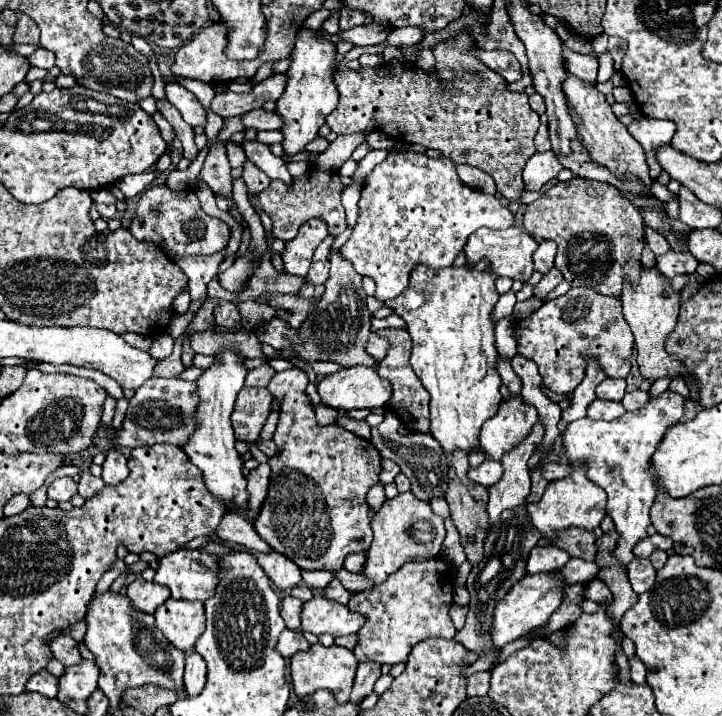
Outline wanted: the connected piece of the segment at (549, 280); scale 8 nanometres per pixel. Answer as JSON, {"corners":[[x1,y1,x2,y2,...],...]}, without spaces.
{"corners":[[552,269,552,271,546,273,546,275,542,277,542,281,534,287,534,297,540,299,540,301,544,301,546,295,548,295,548,293,558,285,558,283,562,283,562,281,564,281,562,273,560,273,558,269]]}

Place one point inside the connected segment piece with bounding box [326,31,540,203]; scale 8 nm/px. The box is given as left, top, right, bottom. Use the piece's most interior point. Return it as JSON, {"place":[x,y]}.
{"place":[464,110]}

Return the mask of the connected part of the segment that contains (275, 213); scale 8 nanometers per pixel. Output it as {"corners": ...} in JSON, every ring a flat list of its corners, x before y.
{"corners":[[310,167,304,175,292,177,292,183,282,183,282,181,272,181,262,193,260,193,260,203,262,211,266,211,272,219,272,233,276,239,282,239,283,242,290,241,296,237,300,225,312,217,318,217,326,221,328,233,330,235,340,235,348,225,346,225,346,215,344,207,340,201,342,195,342,181,338,173,328,173,320,171,316,167]]}

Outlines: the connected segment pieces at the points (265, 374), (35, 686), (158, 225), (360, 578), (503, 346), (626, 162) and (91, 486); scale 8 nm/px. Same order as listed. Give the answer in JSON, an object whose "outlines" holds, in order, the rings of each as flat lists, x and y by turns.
{"outlines":[[[264,363,262,367,248,371,248,375,246,375,246,385,248,385,248,387,266,387,266,385,270,383,270,377,272,377,274,373,276,373,276,371,274,371,268,363]],[[46,669,36,673,36,677,32,677,26,685,28,691,36,691,40,695,46,695,46,697,56,697,58,693,58,677,54,677,52,673,48,673]],[[156,185,144,191,136,207,136,217,130,225,130,233,140,241,156,243,168,255,212,255,224,249,230,239,228,225,216,217,206,215,192,189,176,193,166,185]],[[340,569,336,571,336,579,342,581,342,585,352,591,352,593,358,593,358,591,366,591,366,589,372,589,372,581,368,581,368,577,364,577,364,573,350,573,346,569]],[[502,319,496,325,496,349,500,357,512,359,516,355,516,339,514,339,514,319]],[[570,75,564,81,564,93,568,95,570,113,574,115,576,123,578,123,578,137,586,145,586,149,590,151,592,159,602,165,608,165,608,169,614,169,614,173,636,173,644,181,644,185,650,187,652,179,648,175,644,149,640,149,636,139,628,133,626,125,622,125,618,121,618,117,612,113,604,95,600,91,596,91,594,85,584,83,584,81,576,79,574,75]],[[84,471,80,475,80,483,78,483,78,493,84,499,90,499,94,495,98,495,104,489,104,481,100,477,94,477,90,471]]]}

